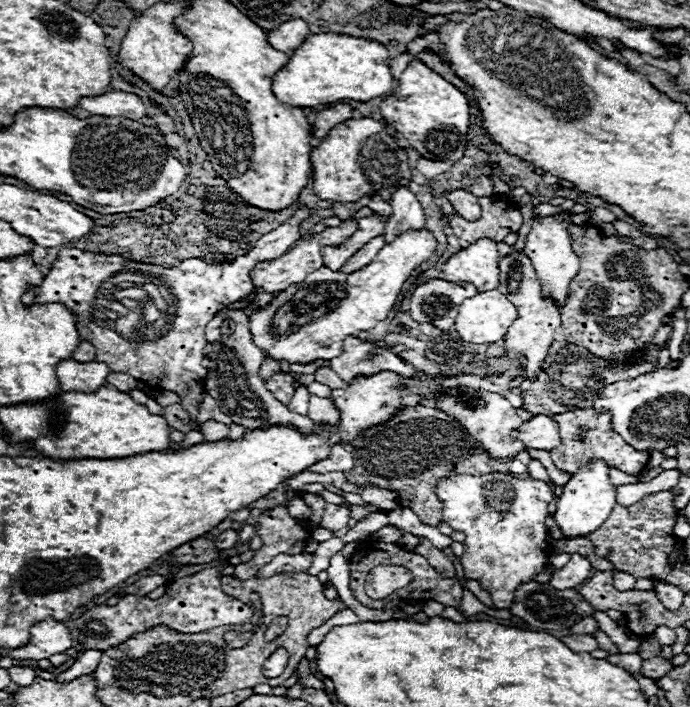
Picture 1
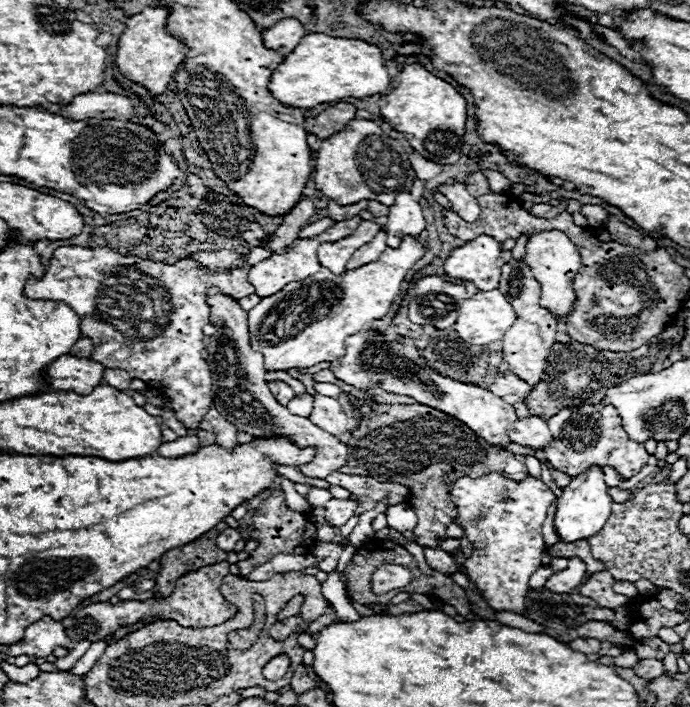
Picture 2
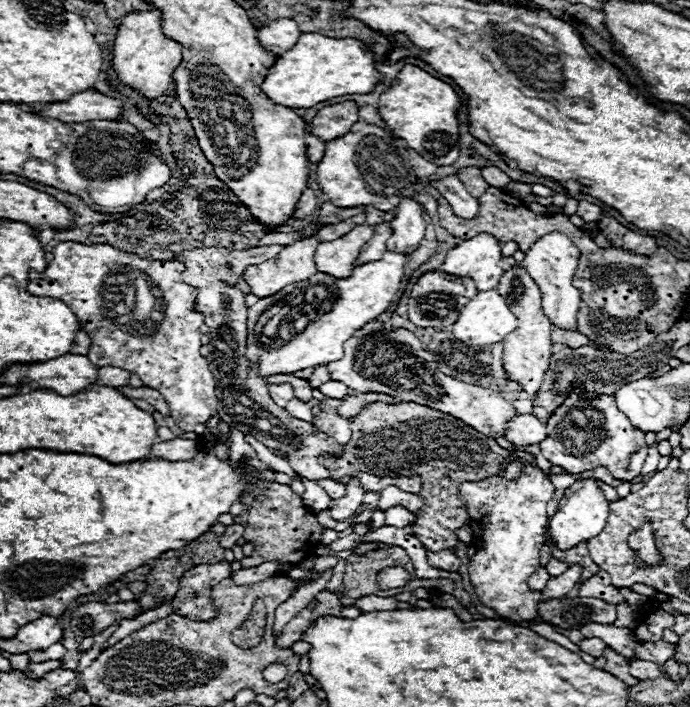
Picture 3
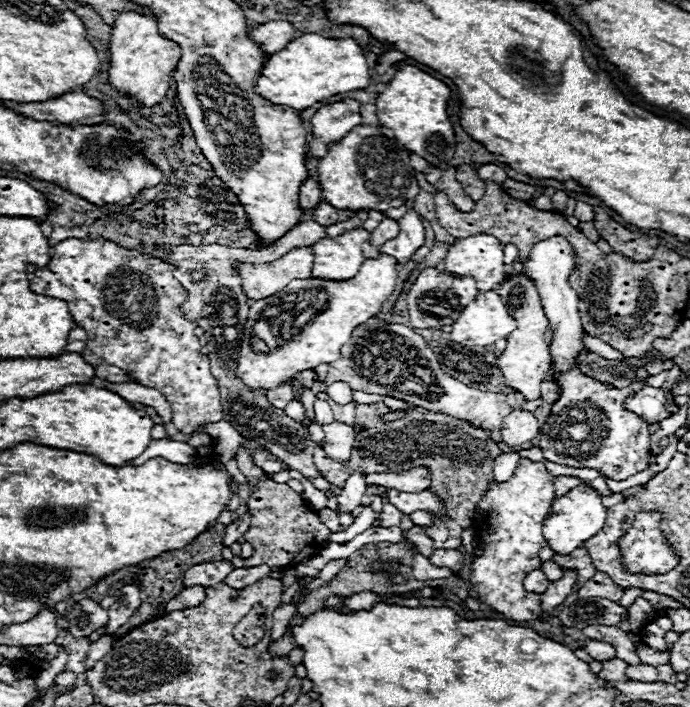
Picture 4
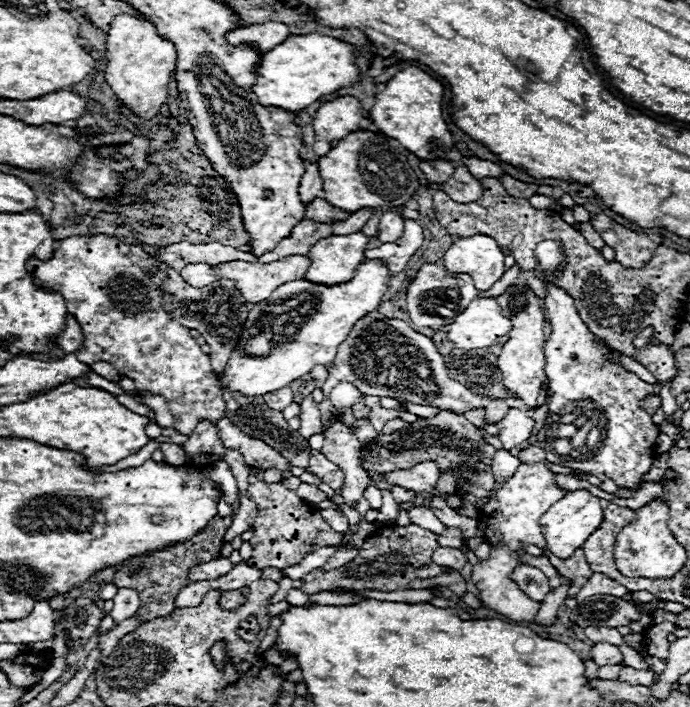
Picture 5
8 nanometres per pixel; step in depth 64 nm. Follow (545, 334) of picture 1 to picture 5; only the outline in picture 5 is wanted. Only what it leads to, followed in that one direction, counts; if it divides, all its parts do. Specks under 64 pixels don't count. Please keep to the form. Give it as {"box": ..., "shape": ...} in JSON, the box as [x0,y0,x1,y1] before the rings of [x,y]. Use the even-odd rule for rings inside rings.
{"box":[498,284,546,410],"shape":[[[522,284],[510,286],[502,296],[498,296],[498,304],[502,306],[502,314],[506,314],[506,318],[510,318],[512,322],[512,330],[510,330],[510,338],[508,342],[502,346],[502,352],[498,356],[498,370],[502,372],[502,384],[508,392],[512,392],[514,396],[522,398],[524,404],[530,410],[536,410],[536,398],[540,392],[542,382],[546,380],[544,376],[544,312],[540,306],[540,298]]]}

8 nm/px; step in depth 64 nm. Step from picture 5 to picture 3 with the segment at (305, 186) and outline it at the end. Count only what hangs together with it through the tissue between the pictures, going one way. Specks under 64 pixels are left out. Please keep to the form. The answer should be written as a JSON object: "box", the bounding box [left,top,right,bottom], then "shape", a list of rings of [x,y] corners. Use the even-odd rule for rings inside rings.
{"box":[294,188,318,220],"shape":[[[306,188],[302,192],[302,198],[298,200],[298,206],[294,210],[294,220],[302,220],[304,216],[310,216],[314,210],[318,208],[318,198],[316,198],[316,192],[312,188]]]}

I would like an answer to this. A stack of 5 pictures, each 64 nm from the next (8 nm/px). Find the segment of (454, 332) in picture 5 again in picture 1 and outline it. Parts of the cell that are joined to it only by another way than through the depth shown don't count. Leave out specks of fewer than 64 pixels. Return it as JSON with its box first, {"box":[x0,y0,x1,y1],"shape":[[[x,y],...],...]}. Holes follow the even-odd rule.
{"box":[454,290,516,344],"shape":[[[490,290],[466,298],[458,306],[454,328],[464,342],[492,344],[504,338],[516,318],[516,306],[498,290]]]}

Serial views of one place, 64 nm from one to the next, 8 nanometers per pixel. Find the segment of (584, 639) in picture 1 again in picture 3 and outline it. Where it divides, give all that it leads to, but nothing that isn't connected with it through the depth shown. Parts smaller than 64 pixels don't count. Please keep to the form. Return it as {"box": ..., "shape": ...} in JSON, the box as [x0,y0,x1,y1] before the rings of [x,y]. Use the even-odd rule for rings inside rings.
{"box":[580,638,606,658],"shape":[[[586,638],[586,640],[580,642],[580,648],[582,648],[586,654],[590,654],[590,656],[600,658],[600,656],[604,656],[606,644],[604,644],[600,638]]]}

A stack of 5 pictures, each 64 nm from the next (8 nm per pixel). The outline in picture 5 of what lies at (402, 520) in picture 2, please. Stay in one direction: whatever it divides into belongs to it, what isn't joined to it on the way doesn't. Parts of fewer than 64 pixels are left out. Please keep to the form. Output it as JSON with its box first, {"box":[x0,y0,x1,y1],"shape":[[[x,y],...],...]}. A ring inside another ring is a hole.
{"box":[380,490,398,522],"shape":[[[382,490],[382,508],[380,508],[380,522],[396,522],[398,504],[394,502],[388,490]]]}

